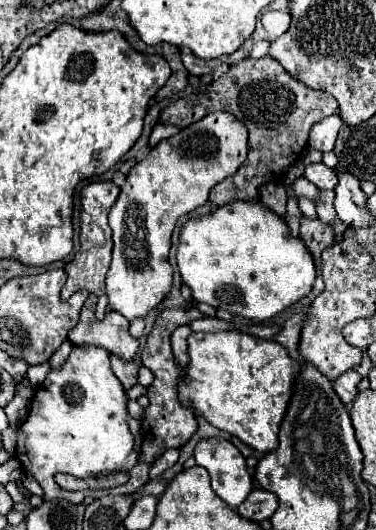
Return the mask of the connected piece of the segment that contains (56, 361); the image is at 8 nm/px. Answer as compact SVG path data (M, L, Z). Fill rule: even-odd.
M65 340L65 342L61 344L61 348L51 356L51 360L49 360L51 368L61 368L61 366L63 366L63 362L65 362L65 358L69 356L71 348L73 348L73 344L69 344L69 340Z

